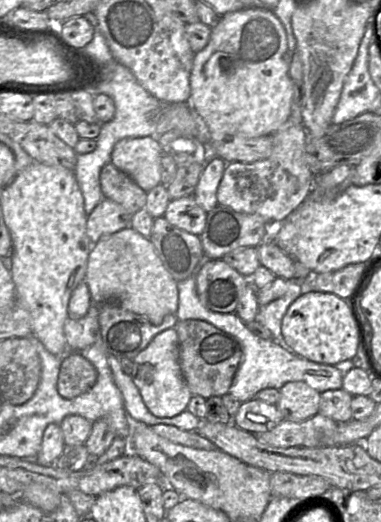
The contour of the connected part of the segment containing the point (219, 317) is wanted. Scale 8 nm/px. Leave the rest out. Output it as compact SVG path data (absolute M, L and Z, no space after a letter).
M204 254L194 268L192 275L177 282L179 303L176 317L179 321L187 319L206 321L218 329L233 335L240 342L243 351L242 360L228 394L243 403L255 398L256 394L262 389L280 389L286 383L294 381L304 381L319 393L327 390L342 389L344 373L341 368L334 365L312 362L298 356L285 346L285 340L281 331L282 319L289 306L302 295L301 284L291 285L285 295L259 308L255 321L264 325L272 333L272 339L263 339L252 333L236 313L213 312L200 302L196 290L196 278L203 266L210 260Z

